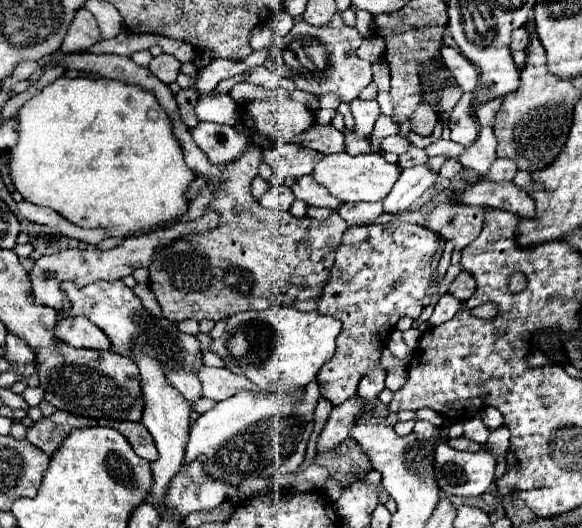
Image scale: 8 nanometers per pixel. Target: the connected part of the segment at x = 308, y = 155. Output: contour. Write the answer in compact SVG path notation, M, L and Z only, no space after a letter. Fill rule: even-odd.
M275 143L273 149L265 149L265 161L273 167L275 175L281 177L303 177L313 171L323 153L305 149L295 143Z

